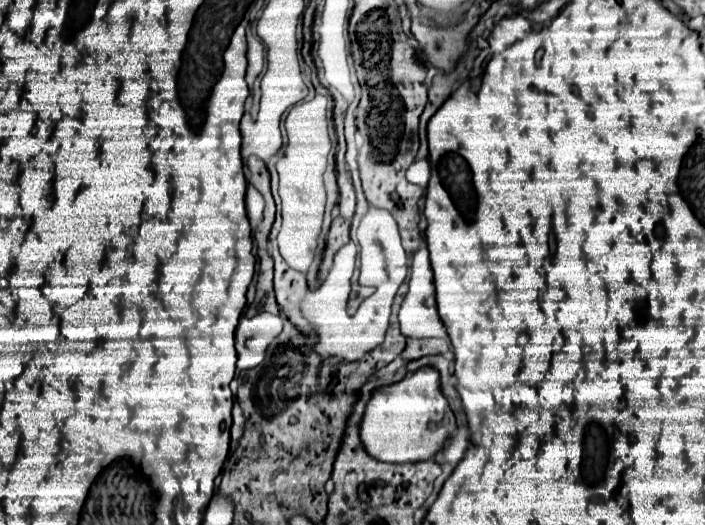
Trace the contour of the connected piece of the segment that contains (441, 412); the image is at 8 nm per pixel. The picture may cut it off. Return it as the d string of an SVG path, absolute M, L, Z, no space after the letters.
M422 366L406 372L400 382L372 392L360 422L360 440L374 460L388 464L424 462L444 448L454 428L456 420L440 386L440 372L432 366Z

